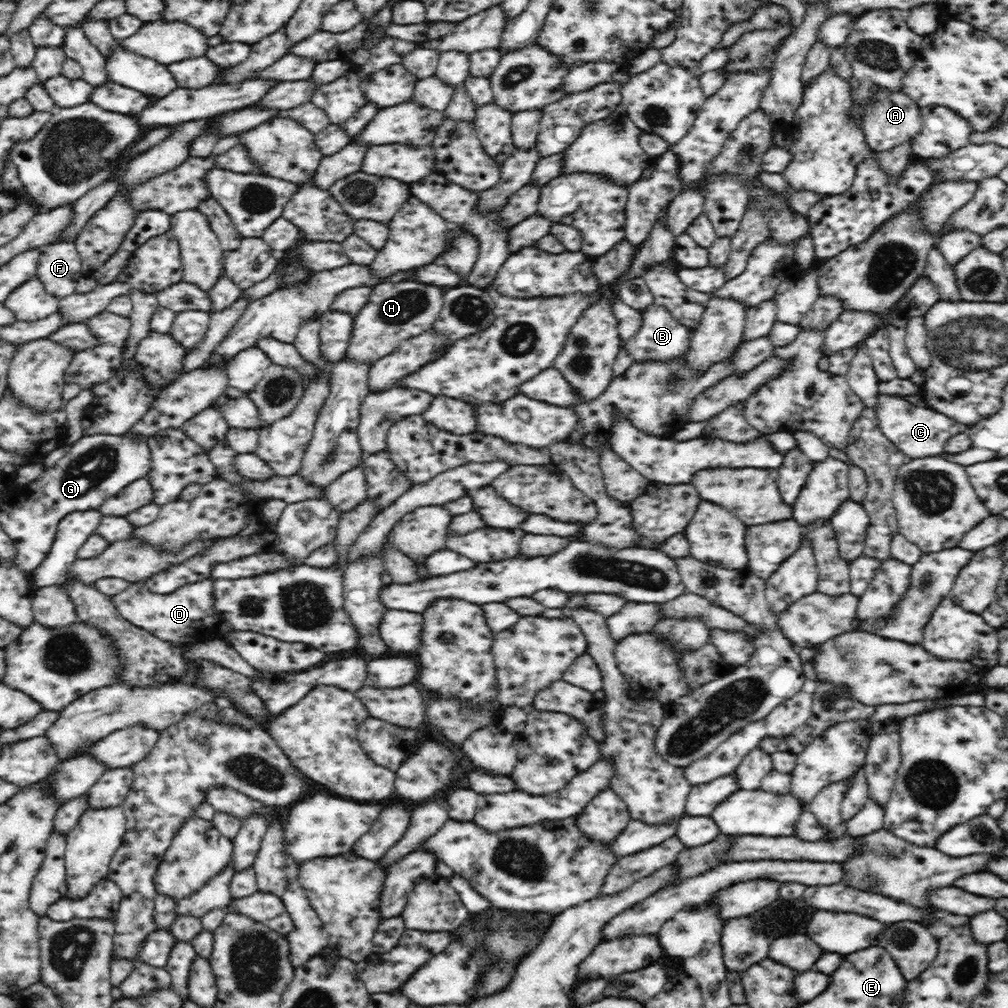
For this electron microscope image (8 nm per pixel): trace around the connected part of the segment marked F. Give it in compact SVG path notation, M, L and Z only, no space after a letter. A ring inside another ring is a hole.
M58 241L43 246L35 276L40 279L40 282L43 282L48 294L53 294L59 299L76 293L77 282L84 275L81 272L81 256L76 249L75 243Z

